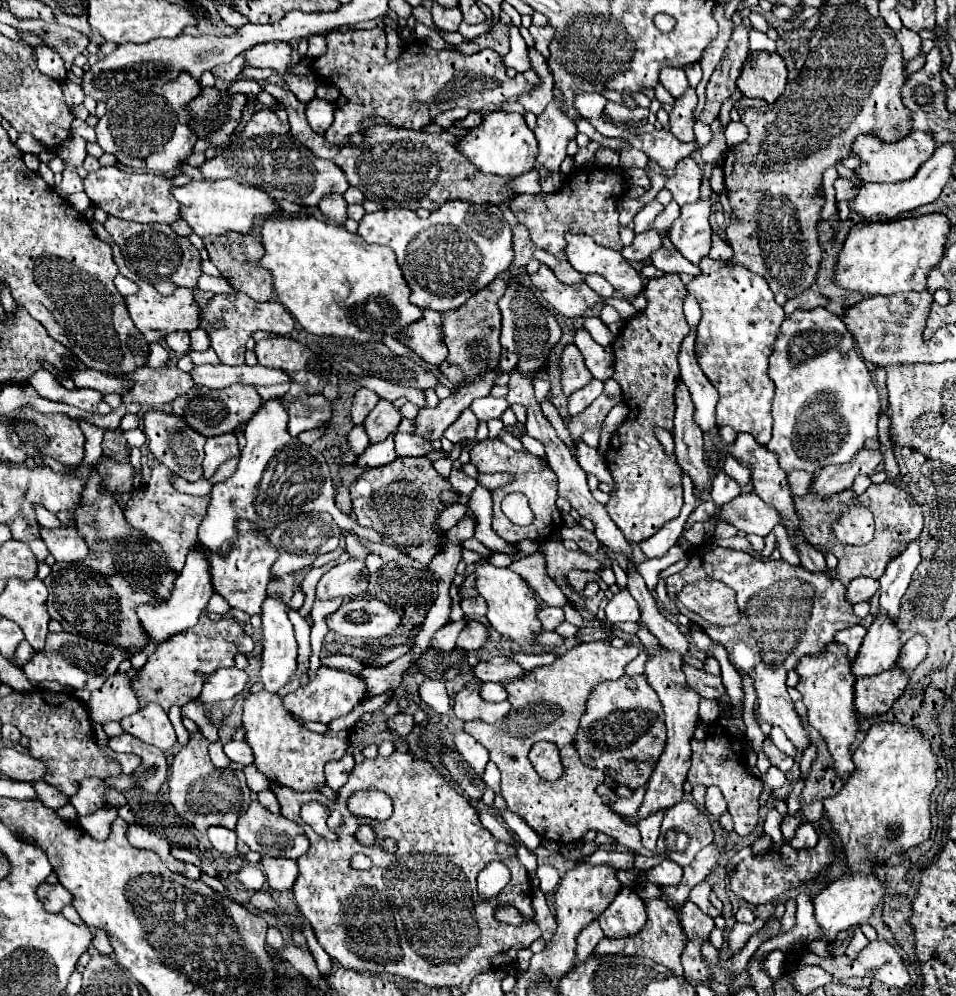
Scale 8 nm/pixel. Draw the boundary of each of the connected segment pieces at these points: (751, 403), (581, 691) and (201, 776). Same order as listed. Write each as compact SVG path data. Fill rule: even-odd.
M704 257L698 267L702 273L696 275L686 289L702 309L696 357L700 369L720 395L716 425L730 425L736 433L750 433L764 445L770 441L770 401L774 397L774 383L768 377L768 357L778 329L786 319L784 309L774 301L768 283L742 265Z
M582 643L582 645L576 645L574 649L566 651L562 657L558 657L552 665L546 665L546 667L534 667L530 673L526 673L524 677L520 679L512 679L510 683L506 683L506 691L508 691L508 701L512 703L512 709L510 713L502 719L488 725L488 723L464 723L464 731L470 733L476 741L480 741L488 751L490 751L490 761L494 761L502 773L502 781L500 781L500 795L504 797L506 805L510 811L518 813L542 839L548 839L548 841L556 841L558 845L566 845L566 843L574 843L574 841L580 841L582 835L588 831L588 829L596 829L596 831L602 831L606 833L608 837L612 837L616 843L620 843L622 847L638 853L638 855L644 855L644 857L654 857L656 853L648 851L642 841L640 841L640 833L638 833L638 827L630 827L622 821L622 817L614 815L610 811L608 805L602 803L600 795L596 793L596 787L604 783L604 773L598 771L598 769L590 769L586 767L580 757L576 757L576 749L572 745L572 739L574 739L574 733L578 731L578 721L586 709L586 699L592 691L592 687L596 683L602 683L606 679L620 679L624 675L624 667L634 659L638 657L640 653L639 649L632 647L632 645L626 645L622 649L616 649L612 647L610 643ZM538 741L550 741L554 743L558 749L560 749L560 757L562 757L562 765L564 765L564 777L560 777L558 781L546 781L542 777L538 777L538 773L534 771L534 767L530 765L530 759L528 759L528 751L532 749L534 743Z
M196 731L190 735L188 745L176 753L168 777L170 801L174 809L186 817L200 833L206 833L206 829L214 825L236 829L238 815L242 815L242 811L250 805L250 789L242 771L234 771L230 767L218 769L212 765L208 757L208 743L210 741L200 731Z

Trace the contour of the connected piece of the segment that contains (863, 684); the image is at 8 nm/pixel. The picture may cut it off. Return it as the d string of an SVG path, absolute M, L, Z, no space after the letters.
M894 667L874 677L860 677L854 685L854 711L862 719L882 715L892 709L892 703L904 693L908 675Z

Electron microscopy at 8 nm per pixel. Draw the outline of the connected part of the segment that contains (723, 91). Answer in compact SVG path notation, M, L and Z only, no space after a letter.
M744 25L734 27L732 39L728 43L728 49L724 53L724 59L714 69L708 87L706 87L706 105L698 119L706 125L710 125L718 113L722 103L736 91L736 79L742 73L742 65L748 55L748 31Z

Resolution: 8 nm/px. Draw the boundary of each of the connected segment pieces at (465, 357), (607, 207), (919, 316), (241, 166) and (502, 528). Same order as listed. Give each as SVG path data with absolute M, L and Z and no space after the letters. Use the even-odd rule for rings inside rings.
M502 277L494 279L486 289L478 291L466 305L442 313L442 331L448 347L448 357L438 365L440 373L454 385L462 387L486 375L488 371L498 367L502 347L500 347L500 313L498 313L498 297L502 297L506 289L506 281Z
M584 165L572 173L572 177L564 183L562 191L556 193L538 193L538 195L518 195L510 201L512 213L518 217L522 225L528 227L530 237L538 249L546 249L560 259L564 257L564 233L566 231L582 231L590 235L596 243L622 251L622 241L618 235L618 201L626 193L628 179L618 169Z
M928 291L874 295L848 307L842 315L842 321L858 343L862 357L876 367L934 363L934 353L926 353L930 345L922 339L932 303L933 297Z
M270 109L254 113L254 117L242 129L238 141L226 147L226 161L222 155L216 155L214 159L206 161L200 171L204 179L238 179L242 185L262 189L272 199L286 199L304 207L318 205L318 201L328 193L344 193L348 189L342 169L332 161L316 161L310 149L290 137L290 125L280 121Z
M486 439L482 443L478 443L472 451L470 451L470 461L476 465L476 469L480 473L510 473L514 477L514 481L510 485L504 485L504 487L498 487L492 491L492 499L494 499L494 519L492 519L492 529L508 543L518 543L522 539L532 539L532 541L540 541L540 539L548 539L552 537L554 533L560 531L560 527L564 525L562 521L562 515L560 511L556 509L556 491L558 491L558 481L556 481L556 475L552 469L548 469L546 461L534 457L532 453L524 451L524 453L518 453L518 451L512 451L508 445L504 445L502 441L492 441L492 439ZM512 491L520 491L524 495L528 495L528 501L530 501L530 507L534 511L534 521L526 527L520 527L520 525L514 525L514 523L508 523L506 521L506 515L502 513L500 509L500 503L502 499L512 493Z

